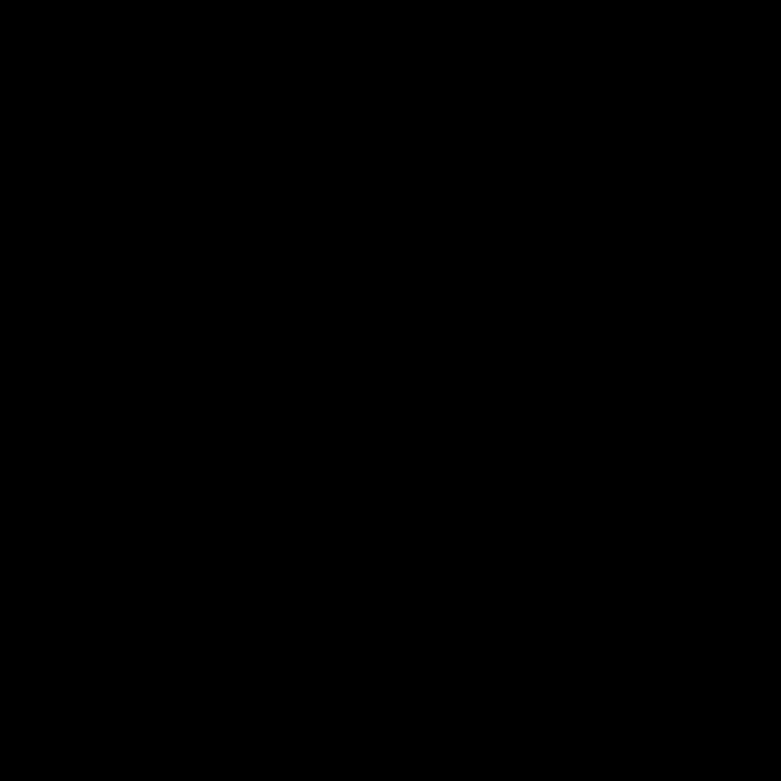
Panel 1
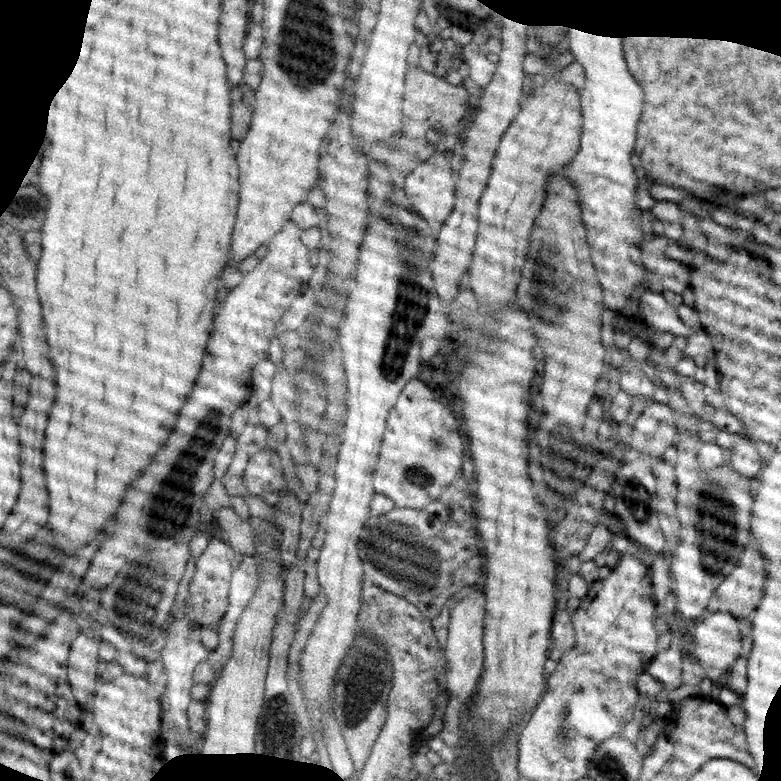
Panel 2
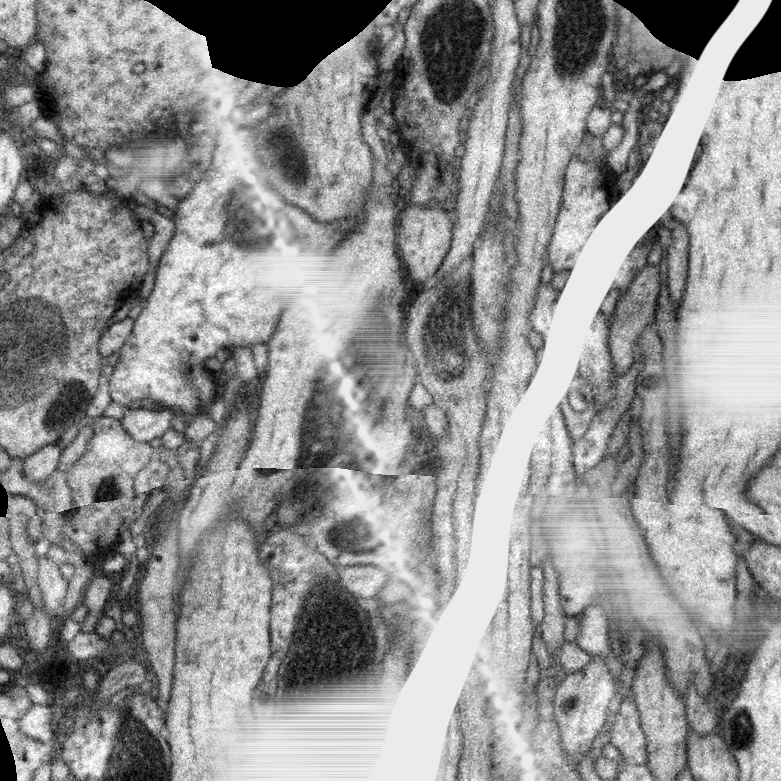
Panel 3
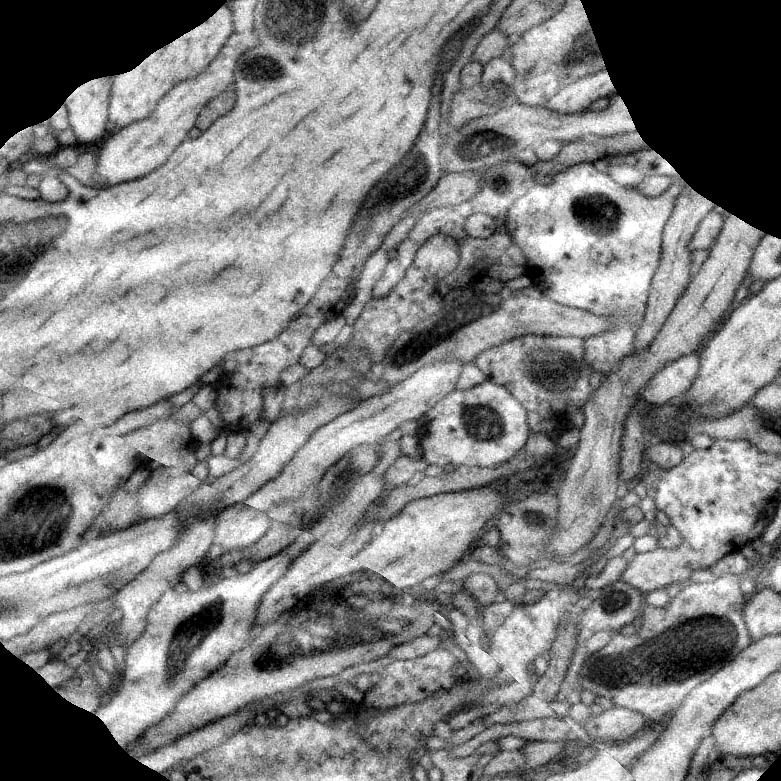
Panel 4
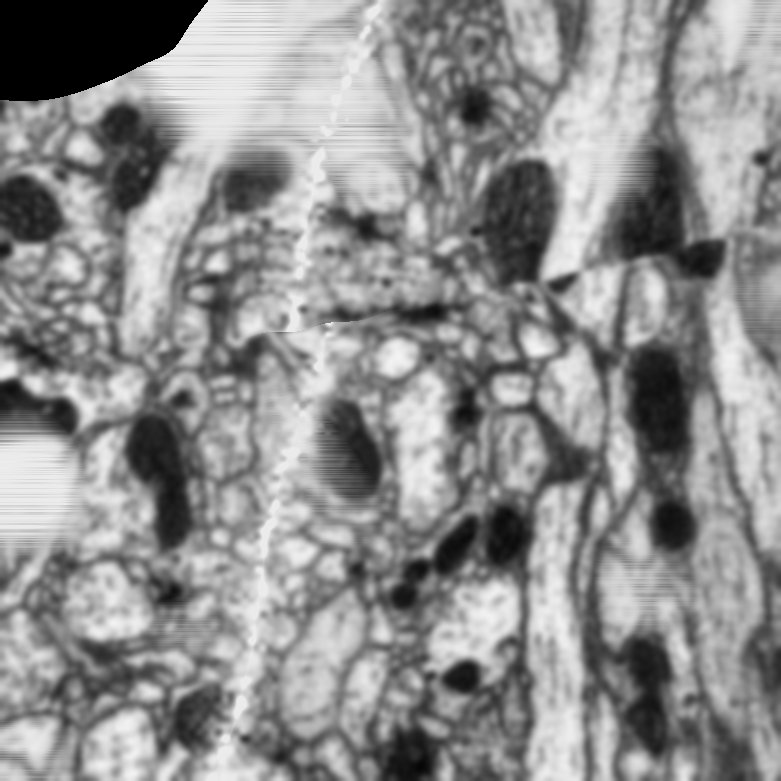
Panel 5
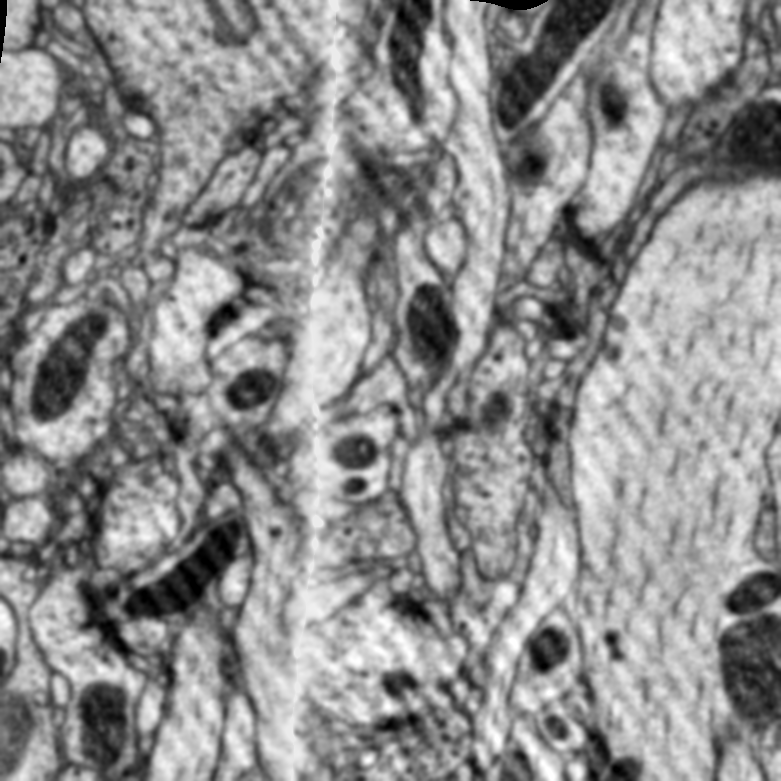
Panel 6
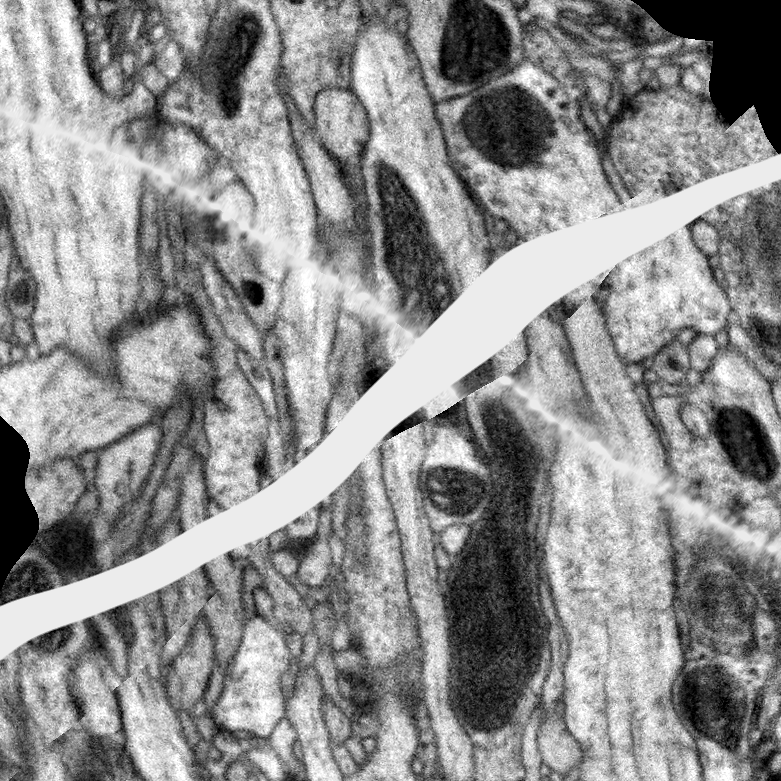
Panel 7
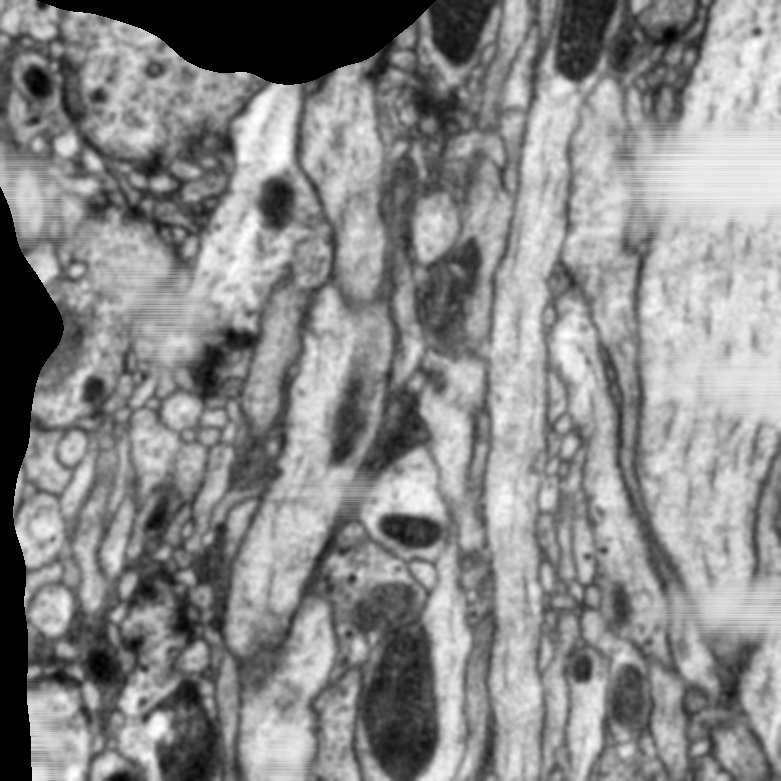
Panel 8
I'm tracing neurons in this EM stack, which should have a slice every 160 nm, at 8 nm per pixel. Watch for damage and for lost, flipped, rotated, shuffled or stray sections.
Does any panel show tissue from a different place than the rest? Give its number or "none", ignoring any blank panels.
5

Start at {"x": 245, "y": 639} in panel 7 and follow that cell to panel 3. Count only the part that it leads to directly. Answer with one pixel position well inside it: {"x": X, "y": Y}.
{"x": 635, "y": 779}

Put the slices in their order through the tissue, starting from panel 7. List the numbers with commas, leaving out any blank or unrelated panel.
7, 3, 8, 2, 4, 6

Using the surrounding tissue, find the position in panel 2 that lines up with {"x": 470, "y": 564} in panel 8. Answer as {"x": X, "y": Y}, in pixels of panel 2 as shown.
{"x": 329, "y": 495}

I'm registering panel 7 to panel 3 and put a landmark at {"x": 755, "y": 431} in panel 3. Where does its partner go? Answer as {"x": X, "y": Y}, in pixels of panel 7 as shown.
{"x": 84, "y": 359}

